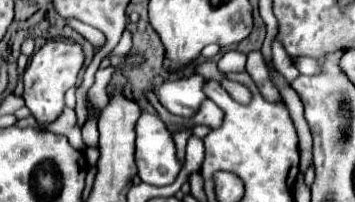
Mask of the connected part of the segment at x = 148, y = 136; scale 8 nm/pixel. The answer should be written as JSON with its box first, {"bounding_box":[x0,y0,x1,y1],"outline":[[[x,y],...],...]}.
{"bounding_box":[136,113,182,185],"outline":[[[142,113],[138,123],[136,123],[136,165],[138,165],[138,175],[144,183],[148,185],[170,185],[178,177],[182,163],[176,157],[176,145],[172,139],[172,133],[168,131],[166,123],[158,115]]]}

